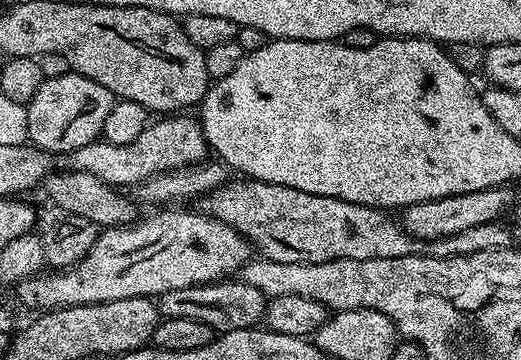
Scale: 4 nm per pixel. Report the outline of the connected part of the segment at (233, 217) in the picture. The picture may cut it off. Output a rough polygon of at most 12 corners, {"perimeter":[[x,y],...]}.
{"perimeter":[[257,179],[199,200],[265,259],[417,254],[387,210]]}

